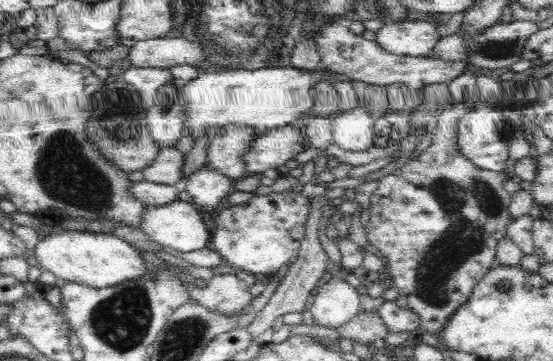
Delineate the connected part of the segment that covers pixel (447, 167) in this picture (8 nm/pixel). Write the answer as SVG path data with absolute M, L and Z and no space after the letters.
M466 62L466 72L457 76L456 79L447 82L447 104L445 110L438 116L436 127L434 128L432 136L432 145L418 157L409 158L409 161L403 163L400 168L395 169L391 174L387 174L379 179L377 189L370 196L370 218L365 224L367 241L375 248L381 251L381 254L387 260L386 267L390 268L390 279L392 286L398 291L400 296L405 296L407 305L412 309L419 318L419 331L427 331L429 334L439 334L447 325L447 322L452 318L452 315L463 305L467 303L469 297L473 293L475 286L482 280L491 270L491 263L496 258L496 246L503 239L506 234L506 226L510 223L509 204L511 204L511 195L507 193L503 184L509 179L509 175L505 172L499 173L481 169L473 163L473 161L466 159L459 151L459 143L455 140L457 129L457 120L459 117L465 116L473 105L478 101L477 85L475 78L477 74L473 74L473 63Z

